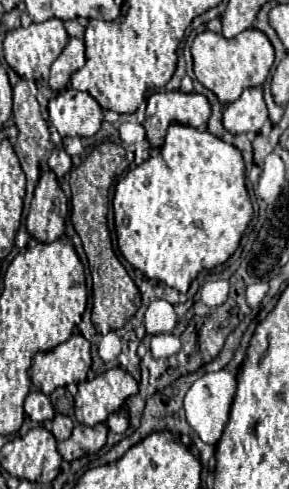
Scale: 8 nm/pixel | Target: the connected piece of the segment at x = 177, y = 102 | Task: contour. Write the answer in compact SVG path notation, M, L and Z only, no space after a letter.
M155 92L147 100L147 116L145 116L145 130L147 130L147 140L153 148L163 146L165 132L167 128L177 122L177 124L187 124L193 128L205 126L205 122L211 116L211 106L209 100L203 94L197 92Z

